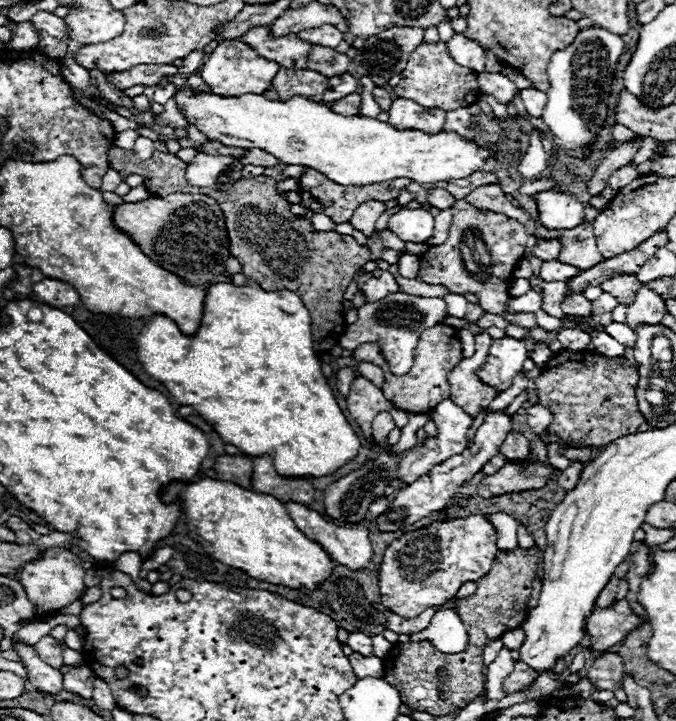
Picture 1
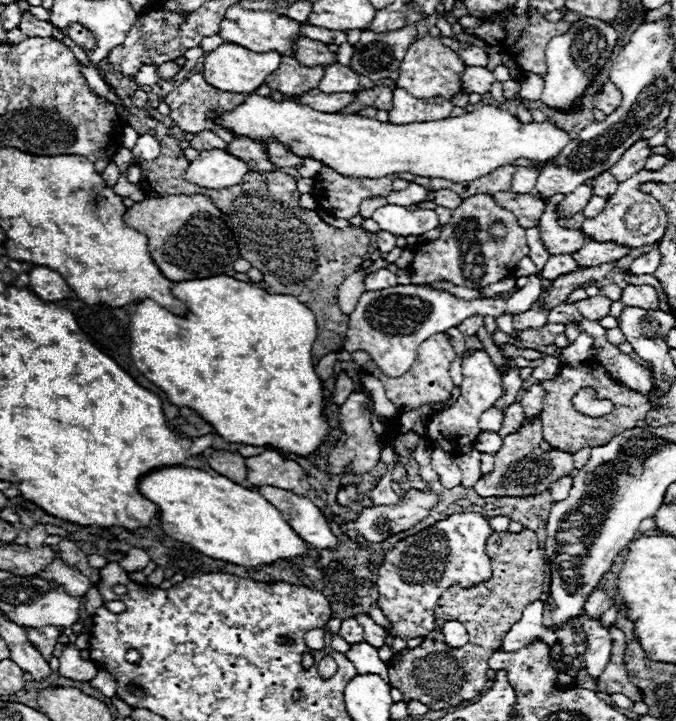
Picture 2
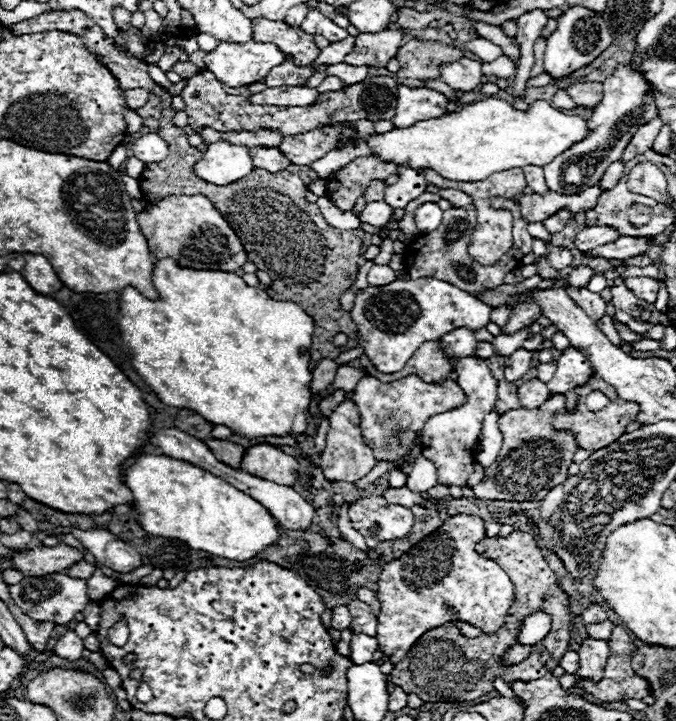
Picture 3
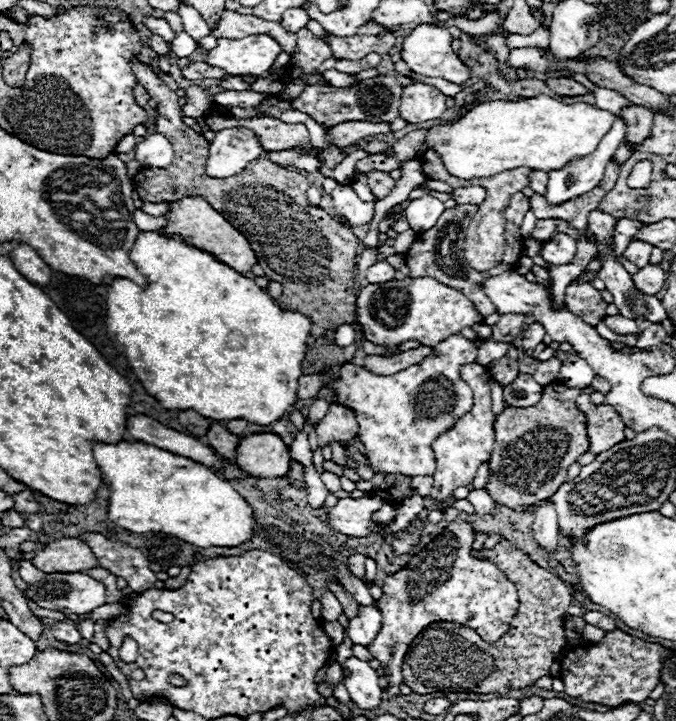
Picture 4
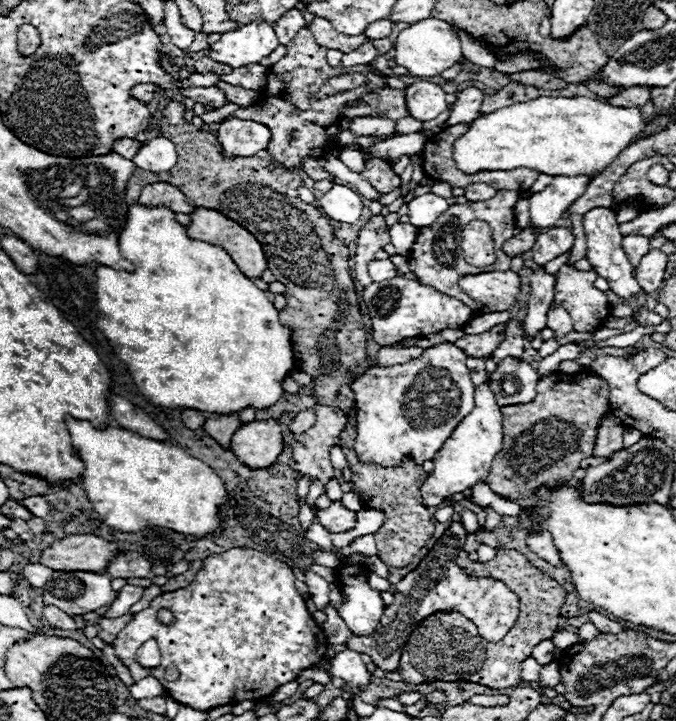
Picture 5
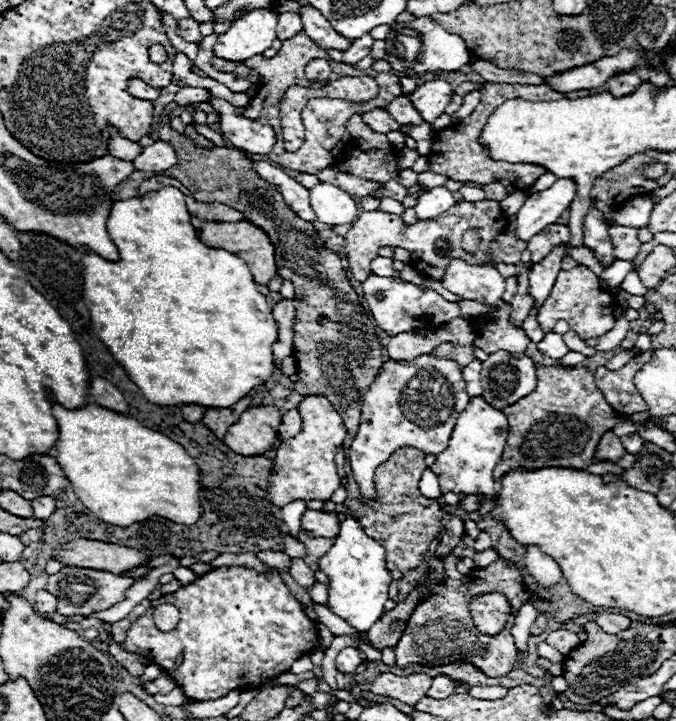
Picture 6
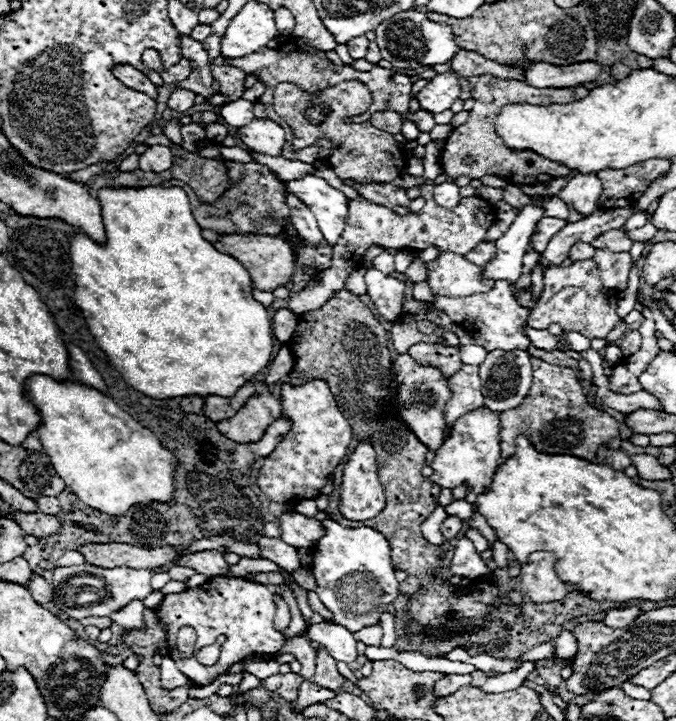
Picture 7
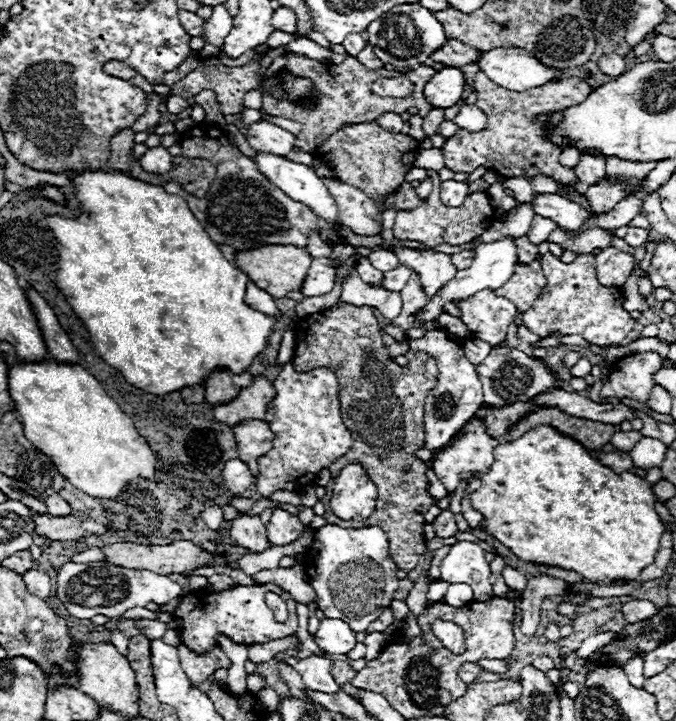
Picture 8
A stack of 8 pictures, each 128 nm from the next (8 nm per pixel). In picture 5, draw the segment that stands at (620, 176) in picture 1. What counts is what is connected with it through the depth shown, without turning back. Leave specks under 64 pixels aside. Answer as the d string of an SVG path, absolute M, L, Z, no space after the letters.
M644 86L626 88L620 96L610 98L610 104L620 108L642 108L646 102L650 102L650 88Z

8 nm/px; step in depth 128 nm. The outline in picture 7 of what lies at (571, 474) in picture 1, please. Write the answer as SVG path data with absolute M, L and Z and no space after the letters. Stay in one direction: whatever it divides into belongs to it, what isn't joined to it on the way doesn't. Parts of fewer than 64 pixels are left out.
M532 552L528 562L522 564L522 590L534 602L554 602L568 594L570 586L558 578L554 564L552 552Z

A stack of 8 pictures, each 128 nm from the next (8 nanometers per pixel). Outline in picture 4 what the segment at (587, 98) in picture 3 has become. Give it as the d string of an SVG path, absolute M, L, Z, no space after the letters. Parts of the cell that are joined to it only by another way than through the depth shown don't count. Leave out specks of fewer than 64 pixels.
M550 78L550 80L546 80L546 84L558 96L584 96L584 94L590 94L592 92L586 86L578 84L576 80L568 80L568 78L560 78L560 80Z

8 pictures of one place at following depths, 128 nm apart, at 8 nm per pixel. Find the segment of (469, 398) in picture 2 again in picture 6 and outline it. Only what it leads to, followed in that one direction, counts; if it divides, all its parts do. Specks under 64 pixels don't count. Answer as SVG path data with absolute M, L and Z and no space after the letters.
M474 396L468 408L458 416L456 428L452 430L448 448L436 456L430 470L438 476L442 492L454 494L496 494L492 472L502 456L508 436L508 422L504 412L490 406L482 396Z

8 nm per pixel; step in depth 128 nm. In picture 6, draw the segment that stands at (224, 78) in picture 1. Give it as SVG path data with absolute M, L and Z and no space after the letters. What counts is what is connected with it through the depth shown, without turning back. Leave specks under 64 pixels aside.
M262 8L236 20L228 32L218 36L214 56L230 62L244 62L262 54L276 40L276 18L276 12Z

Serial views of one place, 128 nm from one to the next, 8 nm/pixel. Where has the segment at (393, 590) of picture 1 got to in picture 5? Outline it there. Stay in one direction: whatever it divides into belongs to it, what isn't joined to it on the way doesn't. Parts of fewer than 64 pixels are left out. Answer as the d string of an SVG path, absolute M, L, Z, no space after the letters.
M452 522L450 528L432 546L432 550L422 558L422 562L394 586L394 602L384 608L380 628L372 636L352 634L346 646L356 652L368 654L372 662L378 668L382 668L386 674L398 672L402 648L408 642L414 628L418 628L418 624L424 618L436 612L446 612L446 610L460 612L470 622L474 622L484 640L488 642L502 640L518 618L518 596L504 582L494 580L494 578L466 574L458 566L456 558L458 558L458 552L466 544L466 536L468 532L464 530L464 526L460 522Z

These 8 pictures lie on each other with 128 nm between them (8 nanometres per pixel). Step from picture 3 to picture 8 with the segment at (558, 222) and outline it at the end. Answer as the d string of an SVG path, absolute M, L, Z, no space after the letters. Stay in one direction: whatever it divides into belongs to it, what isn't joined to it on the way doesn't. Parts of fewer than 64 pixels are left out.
M462 250L462 252L452 254L452 262L458 270L468 268L468 264L472 264L472 258L474 258L474 250Z

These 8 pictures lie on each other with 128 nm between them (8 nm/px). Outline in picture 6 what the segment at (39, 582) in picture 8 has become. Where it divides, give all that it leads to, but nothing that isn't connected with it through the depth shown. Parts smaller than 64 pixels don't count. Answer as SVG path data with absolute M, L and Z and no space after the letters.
M40 590L36 594L36 612L42 616L42 614L50 614L50 612L56 612L56 598L46 592L46 590Z

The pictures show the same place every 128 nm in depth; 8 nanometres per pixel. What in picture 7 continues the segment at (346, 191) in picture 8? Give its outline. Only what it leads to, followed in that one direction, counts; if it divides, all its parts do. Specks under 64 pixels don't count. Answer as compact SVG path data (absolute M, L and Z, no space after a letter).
M436 142L425 146L426 153L423 158L425 185L421 188L421 195L426 199L426 206L418 212L418 214L406 214L406 216L398 216L394 214L390 208L386 206L378 206L372 204L368 200L364 200L362 196L358 196L358 200L350 200L348 204L348 224L340 236L340 240L334 246L334 258L332 258L332 266L328 270L322 272L318 282L308 282L304 290L296 292L290 298L290 310L296 314L308 312L308 310L316 310L320 308L336 290L344 288L346 278L360 266L364 254L368 252L370 246L382 246L382 248L416 248L416 250L424 250L428 246L434 246L440 254L442 252L456 252L466 256L472 248L476 248L476 244L480 244L486 238L488 228L496 222L496 208L478 198L478 196L470 196L470 198L462 198L460 204L452 210L444 210L434 202L432 190L434 180L439 175L439 155L440 152L436 147Z

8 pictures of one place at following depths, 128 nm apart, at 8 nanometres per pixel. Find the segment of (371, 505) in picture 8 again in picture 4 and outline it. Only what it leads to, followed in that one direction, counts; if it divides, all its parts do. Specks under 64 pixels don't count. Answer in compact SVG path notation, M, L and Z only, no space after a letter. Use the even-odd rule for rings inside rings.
M452 334L432 348L428 360L394 376L378 376L354 364L344 364L338 370L340 378L334 384L338 402L356 412L360 442L372 470L404 476L432 476L436 472L432 438L450 428L456 416L472 408L472 390L460 380L458 370L462 364L474 362L476 356L478 344L474 340ZM428 380L440 386L428 386Z

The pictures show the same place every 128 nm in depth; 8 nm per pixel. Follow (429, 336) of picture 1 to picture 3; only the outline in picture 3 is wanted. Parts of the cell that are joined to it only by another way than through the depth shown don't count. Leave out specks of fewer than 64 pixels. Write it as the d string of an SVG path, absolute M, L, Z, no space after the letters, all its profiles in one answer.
M430 340L424 342L412 356L412 360L406 364L406 368L402 368L396 374L382 374L374 368L374 364L362 354L360 356L362 368L366 374L372 374L374 378L378 378L380 382L396 382L400 378L406 378L410 374L418 376L420 380L428 382L428 384L440 384L442 380L446 380L452 374L452 362L450 358L444 354L444 350L440 348L438 340Z

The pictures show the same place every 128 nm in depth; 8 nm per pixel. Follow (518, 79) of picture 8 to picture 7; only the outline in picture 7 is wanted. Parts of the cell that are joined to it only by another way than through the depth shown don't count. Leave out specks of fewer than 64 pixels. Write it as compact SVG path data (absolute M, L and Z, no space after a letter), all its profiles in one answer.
M580 62L568 66L552 66L552 64L536 64L528 66L526 82L536 88L576 88L588 82L594 82L602 72L598 62Z

